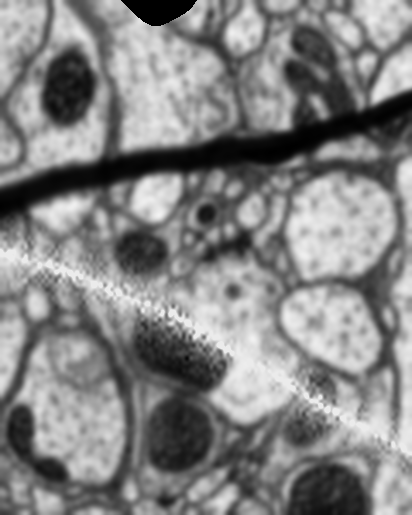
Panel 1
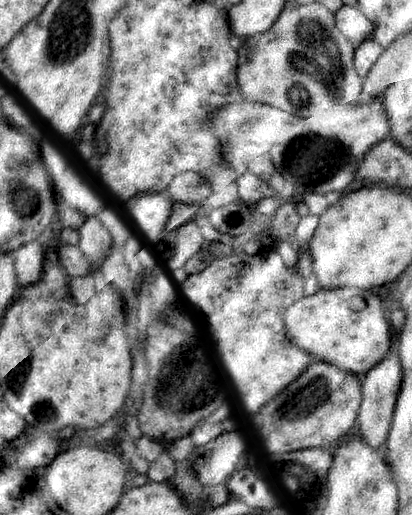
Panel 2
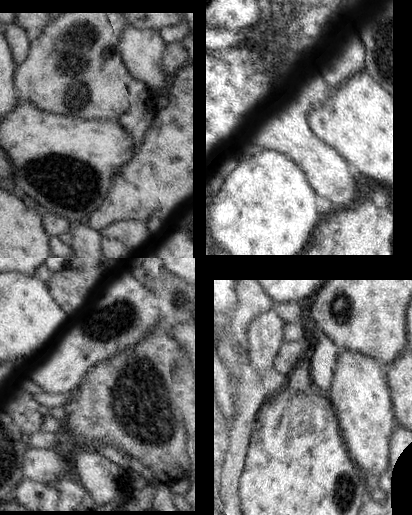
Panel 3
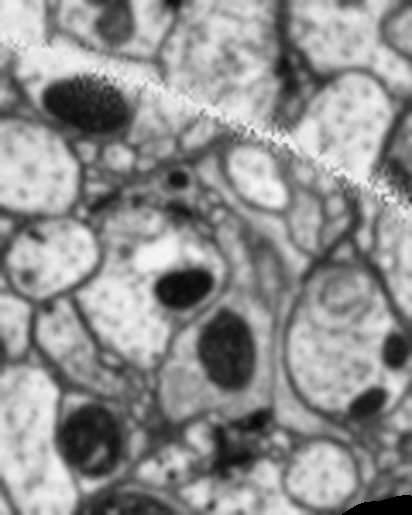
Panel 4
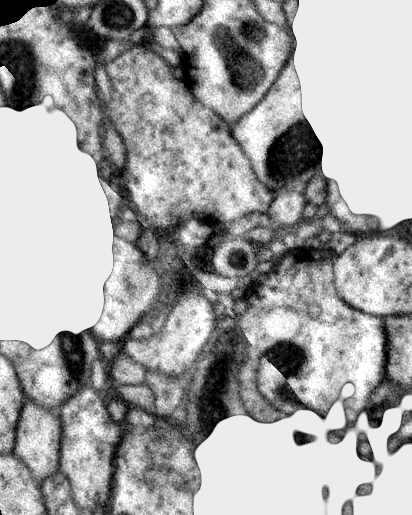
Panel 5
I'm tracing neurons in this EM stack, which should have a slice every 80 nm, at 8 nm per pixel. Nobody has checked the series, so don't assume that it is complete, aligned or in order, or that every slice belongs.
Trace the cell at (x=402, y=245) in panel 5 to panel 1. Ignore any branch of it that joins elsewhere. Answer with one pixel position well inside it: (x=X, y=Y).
(x=337, y=326)

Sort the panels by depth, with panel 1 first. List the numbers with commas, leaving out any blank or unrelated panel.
1, 2, 3, 4, 5

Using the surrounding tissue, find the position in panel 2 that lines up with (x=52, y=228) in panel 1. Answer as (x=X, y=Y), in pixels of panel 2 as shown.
(x=76, y=212)

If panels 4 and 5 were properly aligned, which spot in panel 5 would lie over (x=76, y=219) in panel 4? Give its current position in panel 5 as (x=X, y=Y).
(x=343, y=259)

